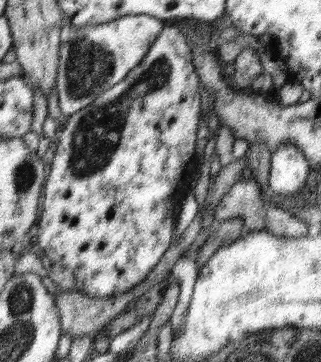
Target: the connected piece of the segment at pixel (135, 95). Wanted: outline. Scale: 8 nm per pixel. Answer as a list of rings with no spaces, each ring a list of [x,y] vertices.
[[[170,20],[167,28],[159,34],[151,46],[147,56],[143,58],[141,64],[135,66],[135,69],[124,78],[119,85],[112,86],[112,89],[106,90],[91,105],[80,110],[79,113],[71,115],[67,122],[62,126],[58,144],[56,144],[56,156],[51,164],[52,172],[47,178],[46,188],[44,189],[44,207],[42,218],[37,223],[39,233],[37,244],[44,249],[47,262],[58,264],[72,270],[76,278],[77,290],[91,297],[114,297],[134,289],[140,281],[143,281],[148,273],[159,264],[163,254],[170,248],[172,242],[172,230],[174,230],[174,220],[178,202],[182,202],[191,190],[190,183],[195,176],[194,166],[194,148],[196,148],[196,134],[198,134],[198,122],[200,122],[200,84],[198,76],[194,72],[194,59],[192,58],[191,48],[186,46],[187,38],[184,38],[182,30],[175,24],[175,20]]]

